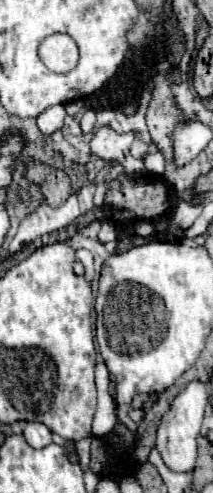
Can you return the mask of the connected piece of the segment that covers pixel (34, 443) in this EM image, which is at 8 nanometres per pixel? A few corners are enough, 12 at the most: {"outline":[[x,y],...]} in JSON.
{"outline":[[28,423],[24,439],[42,449],[52,443],[52,431],[42,423]]}

